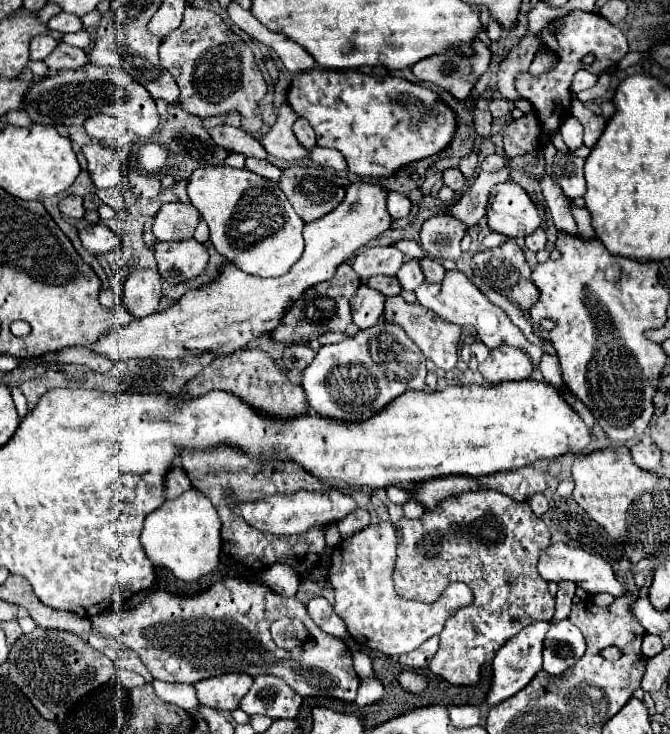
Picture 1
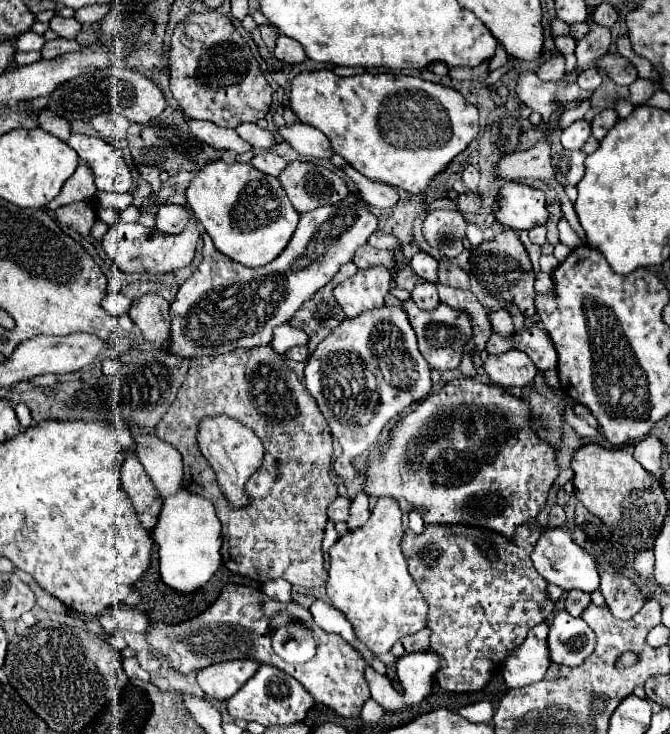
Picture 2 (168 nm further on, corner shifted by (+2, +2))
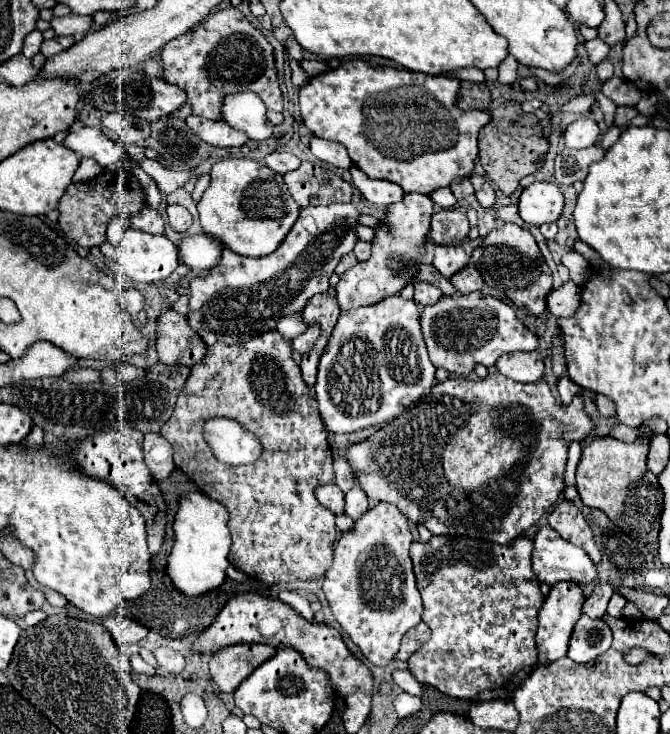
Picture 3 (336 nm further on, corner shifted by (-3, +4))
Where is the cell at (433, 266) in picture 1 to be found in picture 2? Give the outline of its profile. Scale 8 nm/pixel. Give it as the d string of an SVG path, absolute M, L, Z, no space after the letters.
M441 261L439 263L439 283L457 287L457 289L469 289L469 275L451 261Z

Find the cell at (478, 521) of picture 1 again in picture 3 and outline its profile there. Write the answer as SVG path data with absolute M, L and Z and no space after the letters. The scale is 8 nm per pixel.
M432 537L430 543L422 545L420 541L414 541L410 547L410 557L414 563L414 575L418 579L418 583L422 587L420 595L424 601L424 613L422 613L422 621L430 627L430 641L416 651L410 659L408 659L408 669L410 673L424 685L432 685L438 691L450 695L450 697L458 697L458 699L472 699L472 701L490 701L490 699L510 699L512 693L520 687L520 683L534 671L534 663L536 663L536 645L534 645L534 629L538 627L538 611L544 603L544 595L540 591L540 581L536 579L534 571L532 571L532 539L528 537L518 537L508 545L498 545L498 543L490 543L490 541L478 541L478 539L468 539L468 537Z

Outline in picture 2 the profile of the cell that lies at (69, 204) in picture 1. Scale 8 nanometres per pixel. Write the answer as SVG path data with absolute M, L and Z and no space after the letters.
M93 199L87 201L75 201L69 205L63 205L55 211L57 221L79 235L89 235L93 223L97 221L97 205Z

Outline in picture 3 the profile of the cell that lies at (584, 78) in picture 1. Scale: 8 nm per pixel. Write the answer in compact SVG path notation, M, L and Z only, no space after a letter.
M600 61L598 65L596 65L596 77L598 77L598 81L600 83L606 83L610 77L612 77L612 63L610 61Z

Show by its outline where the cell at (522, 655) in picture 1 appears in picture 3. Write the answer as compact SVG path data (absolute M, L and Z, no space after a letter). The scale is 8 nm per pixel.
M556 583L546 597L540 613L538 613L538 633L536 633L536 649L538 649L538 663L536 665L550 665L558 659L562 659L568 651L568 639L572 633L572 627L576 625L580 613L582 613L584 595L576 583Z

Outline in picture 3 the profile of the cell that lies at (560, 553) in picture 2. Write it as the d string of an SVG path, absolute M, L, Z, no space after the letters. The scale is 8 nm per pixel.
M544 525L534 537L532 569L542 583L556 585L560 581L592 583L596 579L596 565L584 549L560 539L556 529Z

